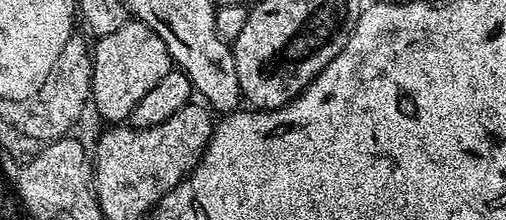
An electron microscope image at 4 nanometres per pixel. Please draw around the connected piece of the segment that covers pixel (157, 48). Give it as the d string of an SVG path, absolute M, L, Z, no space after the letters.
M132 18L122 30L114 30L114 34L99 37L94 44L92 61L92 94L91 103L96 104L96 112L108 122L127 121L130 110L138 106L138 101L153 86L158 86L158 78L170 70L170 57L166 50L166 42L150 30L150 26Z

